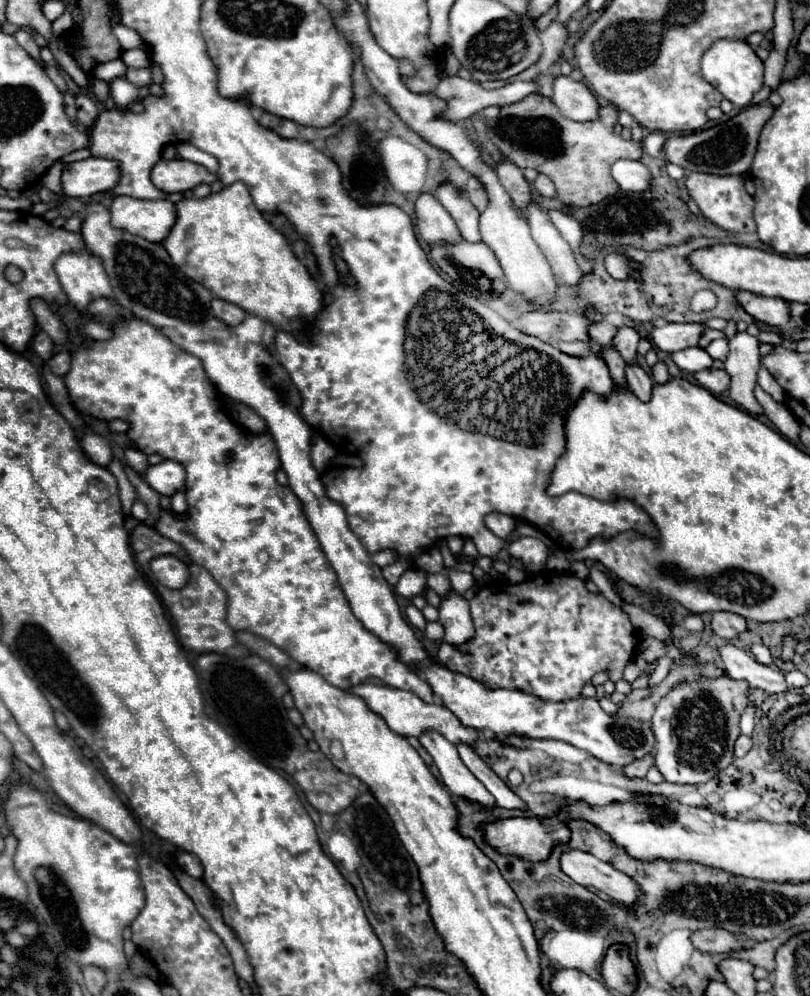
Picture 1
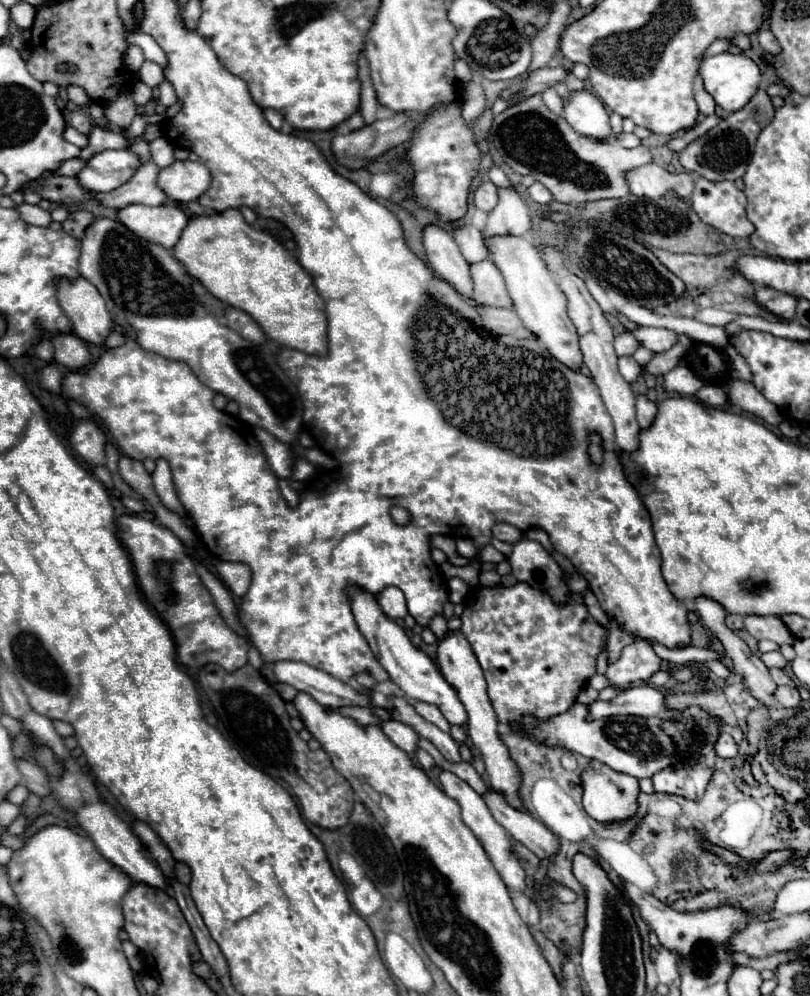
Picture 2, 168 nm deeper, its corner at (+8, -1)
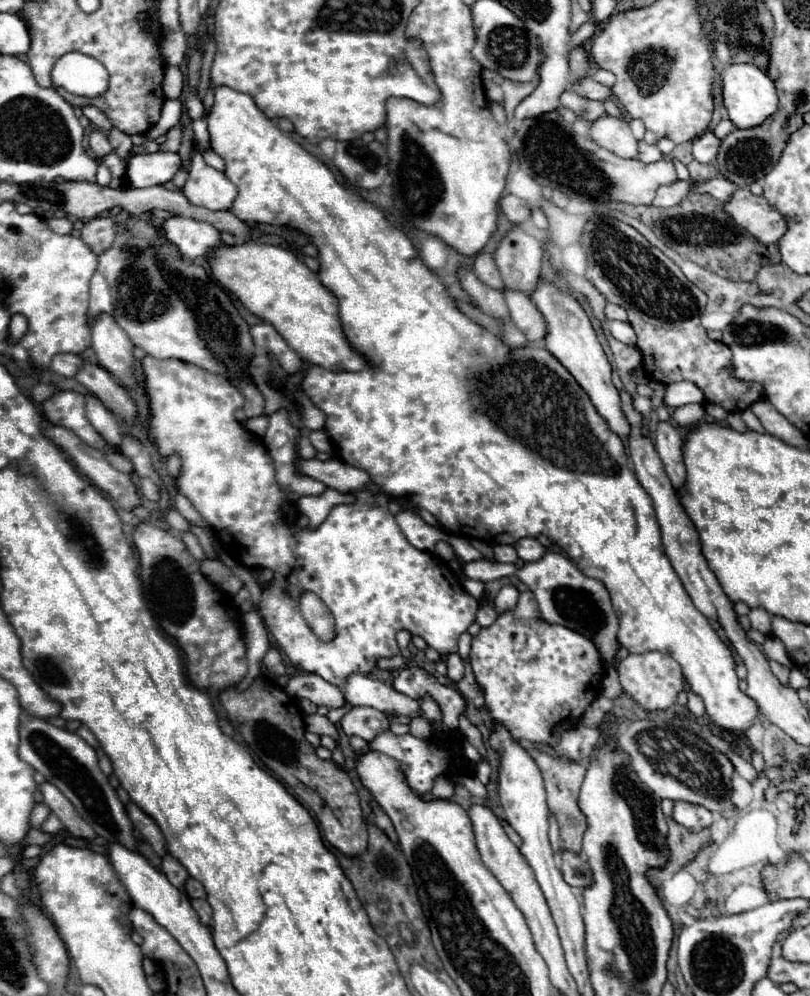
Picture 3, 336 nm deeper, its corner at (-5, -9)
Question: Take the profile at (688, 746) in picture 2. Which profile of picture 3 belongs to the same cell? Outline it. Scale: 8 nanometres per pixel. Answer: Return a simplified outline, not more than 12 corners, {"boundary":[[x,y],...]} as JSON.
{"boundary":[[675,803],[673,819],[693,833],[713,823],[699,805]]}

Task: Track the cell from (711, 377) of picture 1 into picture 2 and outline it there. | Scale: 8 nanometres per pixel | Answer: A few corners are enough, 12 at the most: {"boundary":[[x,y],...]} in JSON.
{"boundary":[[688,367],[664,375],[664,387],[692,397],[704,379]]}

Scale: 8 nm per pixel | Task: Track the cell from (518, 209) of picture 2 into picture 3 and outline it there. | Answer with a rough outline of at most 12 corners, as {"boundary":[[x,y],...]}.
{"boundary":[[515,225],[495,263],[505,289],[531,295],[543,243]]}

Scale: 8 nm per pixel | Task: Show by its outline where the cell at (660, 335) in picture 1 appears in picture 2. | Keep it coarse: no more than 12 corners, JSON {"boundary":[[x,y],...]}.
{"boundary":[[628,331],[614,341],[618,355],[632,355],[642,343]]}

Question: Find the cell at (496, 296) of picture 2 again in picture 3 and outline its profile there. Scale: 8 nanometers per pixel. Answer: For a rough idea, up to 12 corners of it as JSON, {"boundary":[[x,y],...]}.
{"boundary":[[505,291],[513,323],[541,341],[547,323],[535,303],[517,291]]}

